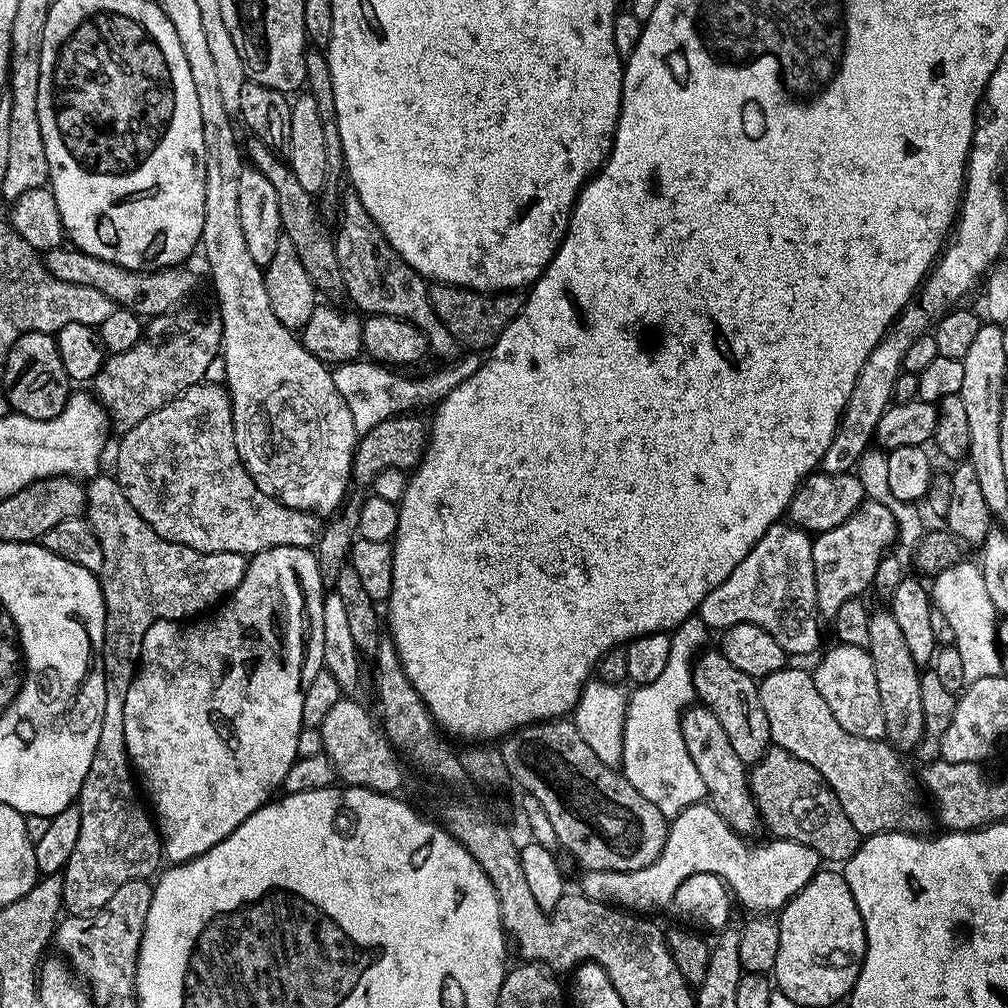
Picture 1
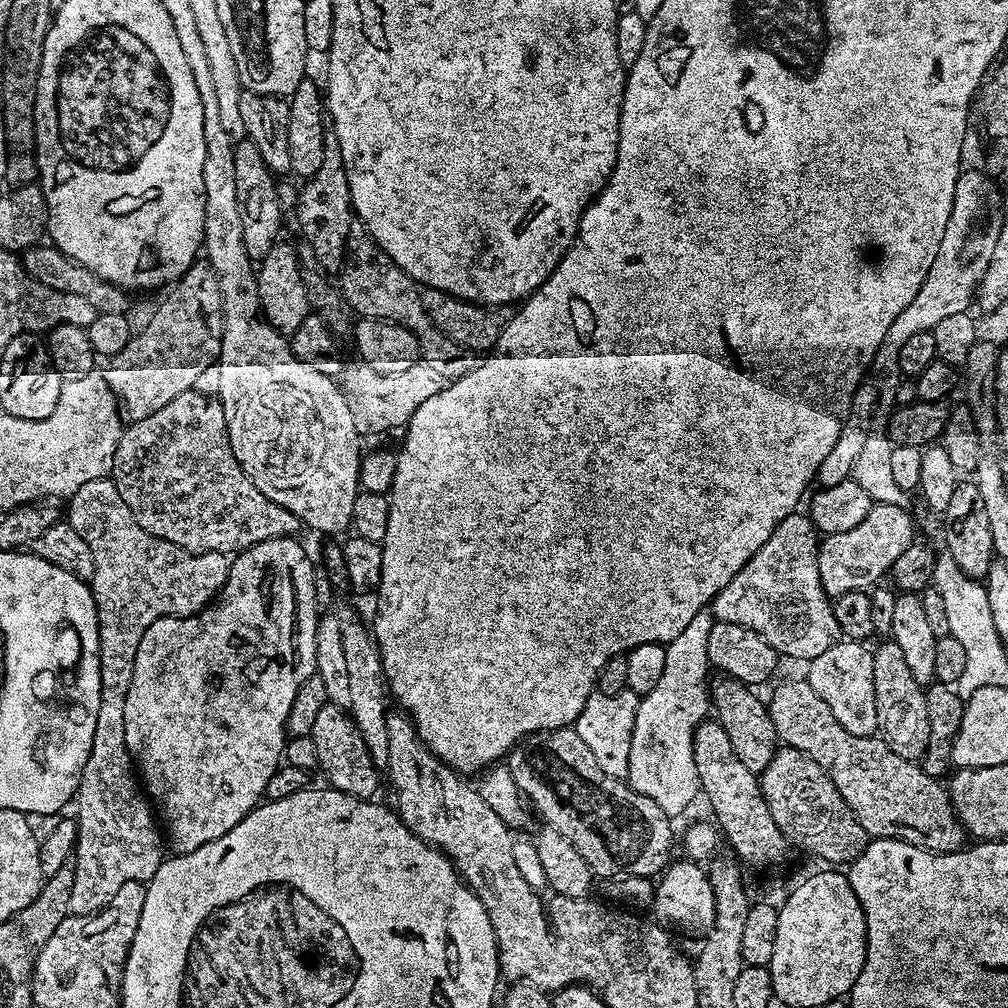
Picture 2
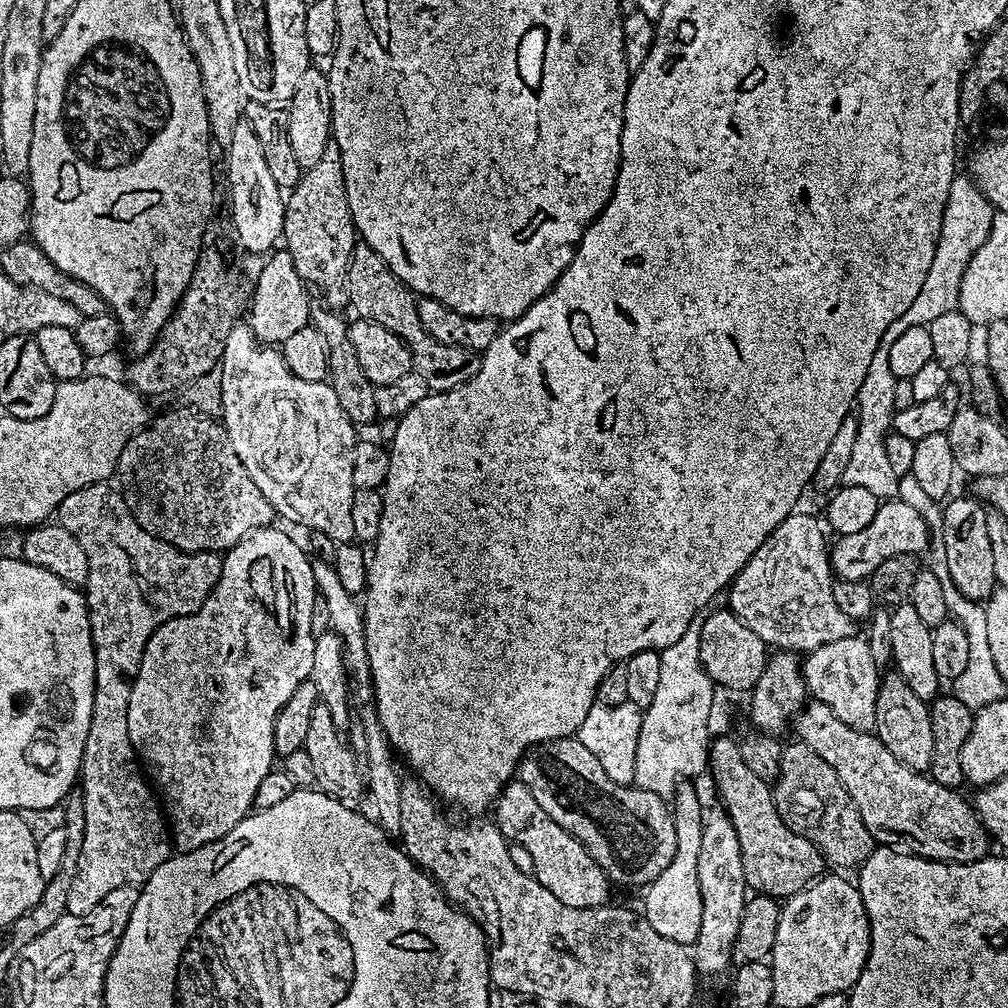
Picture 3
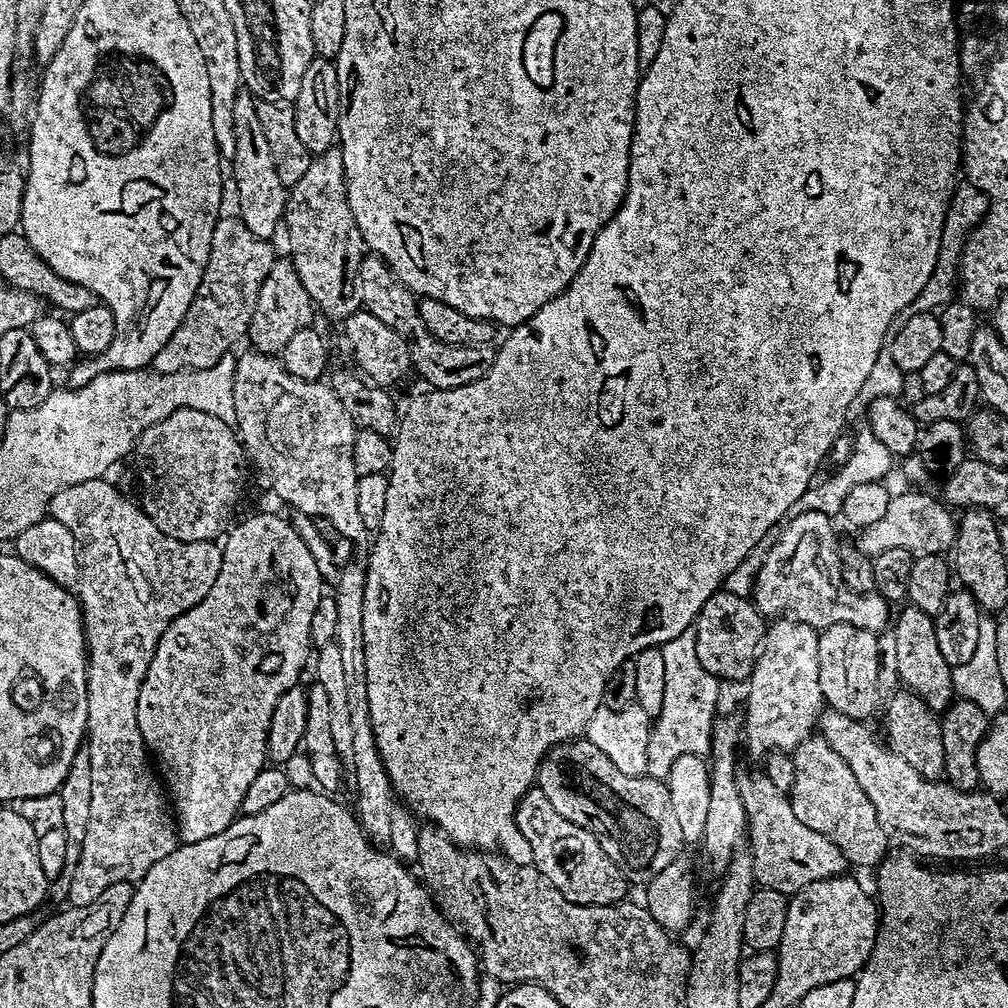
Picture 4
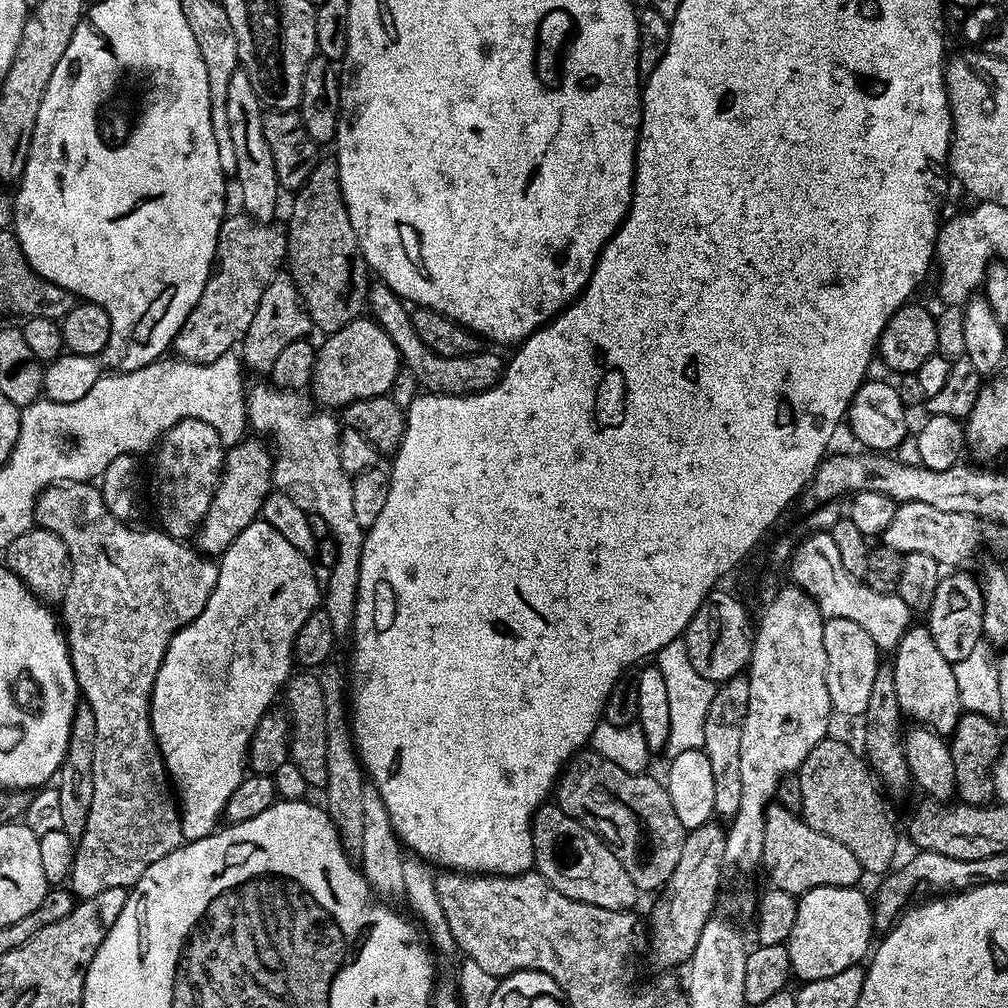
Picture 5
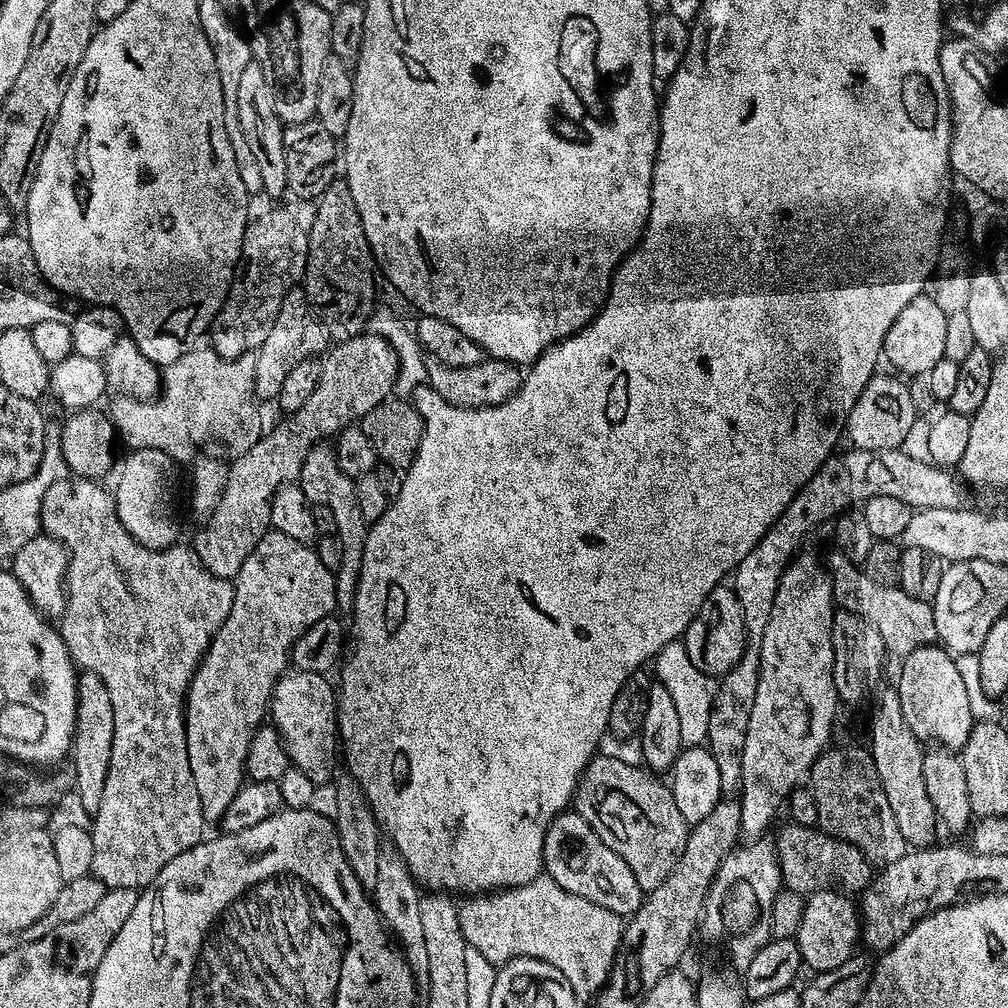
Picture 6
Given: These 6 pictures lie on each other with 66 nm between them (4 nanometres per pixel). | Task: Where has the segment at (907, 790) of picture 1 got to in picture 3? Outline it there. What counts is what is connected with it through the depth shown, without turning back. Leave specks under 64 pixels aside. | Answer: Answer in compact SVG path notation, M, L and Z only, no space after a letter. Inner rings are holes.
M817 700L805 703L800 709L794 721L795 728L800 735L797 736L799 743L805 744L820 758L830 762L830 766L834 766L877 845L888 846L895 842L914 856L925 856L927 860L946 860L953 864L969 864L972 860L981 860L989 855L990 835L980 821L973 801L969 797L967 800L959 796L961 793L955 788L942 786L931 775L915 772L910 766L898 762L898 758L894 758L894 754L890 754L890 750L886 750L884 743L872 732L859 732L846 726L846 722L842 722L842 718L838 718L830 706Z

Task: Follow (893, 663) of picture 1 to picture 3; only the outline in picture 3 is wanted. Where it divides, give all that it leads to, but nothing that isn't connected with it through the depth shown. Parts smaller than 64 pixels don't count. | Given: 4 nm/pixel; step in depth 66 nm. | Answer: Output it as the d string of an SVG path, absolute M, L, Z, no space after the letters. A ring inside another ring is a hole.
M888 670L880 677L880 689L876 699L876 726L874 734L906 766L913 768L915 772L927 773L932 767L934 758L934 726L930 722L928 713L929 705L906 682L895 670Z

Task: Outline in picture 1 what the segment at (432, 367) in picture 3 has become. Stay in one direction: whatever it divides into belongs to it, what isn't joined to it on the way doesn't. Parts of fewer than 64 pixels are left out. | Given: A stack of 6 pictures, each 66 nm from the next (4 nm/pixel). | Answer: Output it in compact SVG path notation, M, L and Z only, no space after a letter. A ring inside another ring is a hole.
M348 194L344 200L344 209L340 212L340 229L335 229L334 239L344 291L347 299L352 299L361 313L402 318L418 326L418 330L422 330L426 338L429 353L433 357L441 356L444 362L455 361L461 355L462 346L456 341L454 334L450 334L450 330L442 326L440 319L428 307L428 284L424 277L418 275L396 253L390 242L386 242L374 218L366 214L366 206L362 206L362 202L354 194Z

